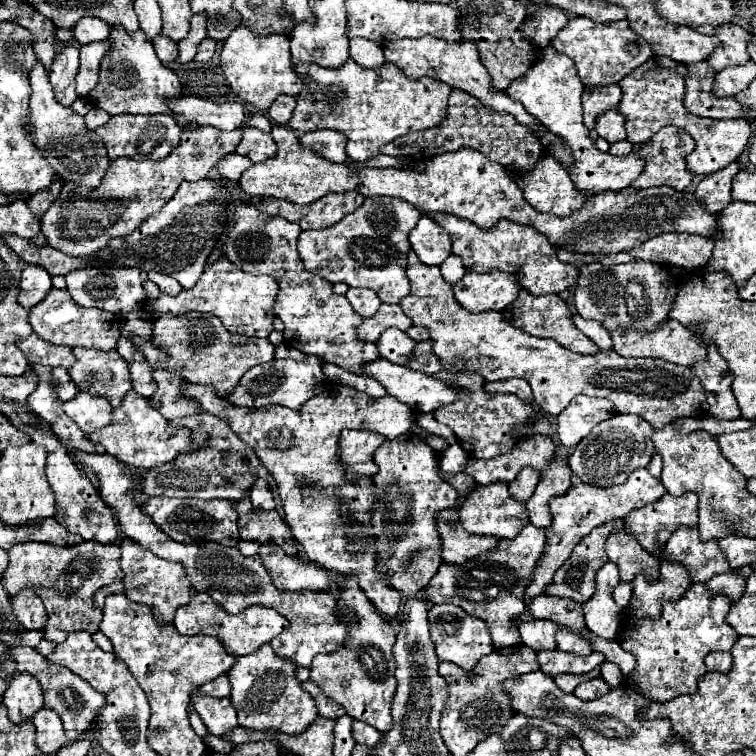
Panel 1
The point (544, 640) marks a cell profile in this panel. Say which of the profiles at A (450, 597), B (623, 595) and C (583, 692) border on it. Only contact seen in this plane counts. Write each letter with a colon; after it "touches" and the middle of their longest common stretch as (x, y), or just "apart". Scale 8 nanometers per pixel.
A: touches (519, 634)
B: apart
C: apart

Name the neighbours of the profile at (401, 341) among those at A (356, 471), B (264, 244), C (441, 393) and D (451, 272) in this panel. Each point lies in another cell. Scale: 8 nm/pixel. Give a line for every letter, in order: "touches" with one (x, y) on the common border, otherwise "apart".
A: apart
B: touches (377, 349)
C: touches (392, 361)
D: apart

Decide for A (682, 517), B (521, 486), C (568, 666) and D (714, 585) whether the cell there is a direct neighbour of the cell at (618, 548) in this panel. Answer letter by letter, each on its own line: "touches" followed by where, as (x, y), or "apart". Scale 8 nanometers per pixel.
A: touches (639, 544)
B: apart
C: apart
D: apart

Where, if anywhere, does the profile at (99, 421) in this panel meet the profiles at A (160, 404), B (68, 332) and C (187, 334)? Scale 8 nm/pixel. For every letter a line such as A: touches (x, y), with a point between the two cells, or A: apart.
A: apart
B: apart
C: apart

